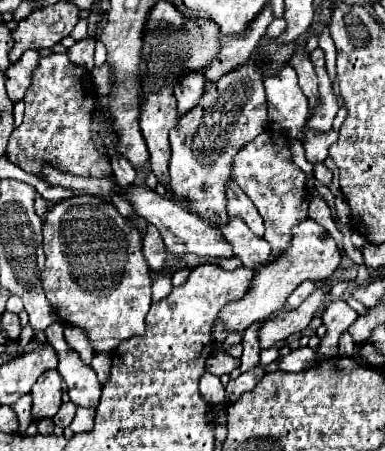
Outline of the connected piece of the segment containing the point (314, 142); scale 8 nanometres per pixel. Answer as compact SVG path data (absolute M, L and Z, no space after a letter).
M304 128L304 134L306 134L306 142L304 142L304 150L306 150L306 158L308 162L316 164L316 162L324 162L326 156L328 156L328 150L330 146L338 140L338 132L336 130L330 130L328 134L314 134L312 130Z

